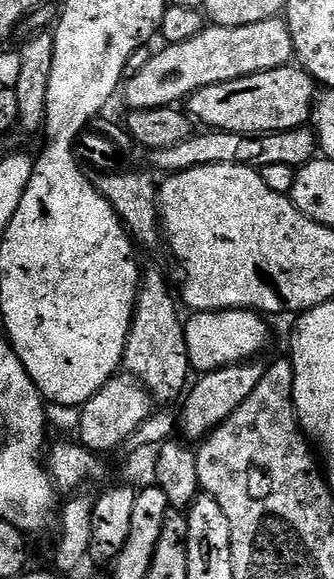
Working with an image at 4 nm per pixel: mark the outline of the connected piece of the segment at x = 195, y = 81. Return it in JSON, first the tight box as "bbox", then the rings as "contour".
{"bbox":[121,17,294,110],"contour":[[[281,17],[264,20],[260,24],[244,24],[240,28],[224,28],[223,26],[207,25],[192,40],[184,40],[184,44],[166,44],[163,50],[151,53],[148,64],[136,72],[136,76],[125,79],[121,87],[121,97],[126,97],[130,110],[151,110],[161,106],[174,106],[178,101],[189,99],[200,88],[220,84],[228,80],[236,80],[244,76],[252,76],[260,72],[268,72],[272,68],[287,65],[294,58],[292,36],[288,32],[285,21]]]}

